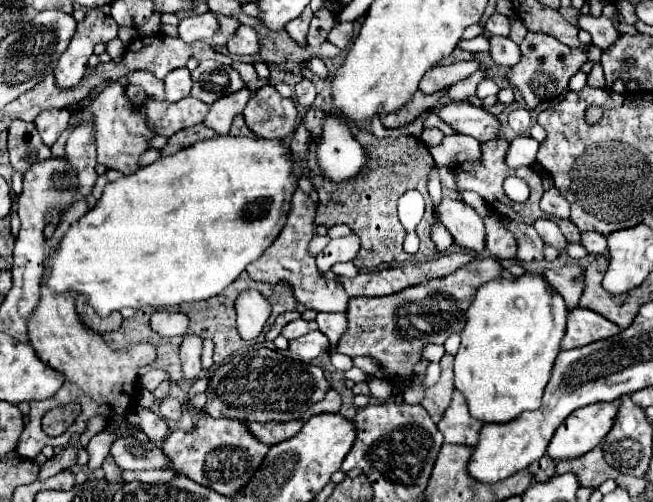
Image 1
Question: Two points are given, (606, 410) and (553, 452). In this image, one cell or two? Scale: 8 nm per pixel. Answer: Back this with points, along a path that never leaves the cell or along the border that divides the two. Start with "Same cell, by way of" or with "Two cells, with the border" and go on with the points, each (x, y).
Same cell, by way of (578, 433), (561, 443)

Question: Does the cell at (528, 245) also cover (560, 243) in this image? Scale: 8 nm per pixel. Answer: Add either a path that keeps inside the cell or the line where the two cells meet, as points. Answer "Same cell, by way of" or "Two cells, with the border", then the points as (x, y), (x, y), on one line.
Two cells, with the border (533, 225), (533, 228), (535, 228), (536, 233), (540, 236), (540, 238), (542, 238), (544, 244), (546, 245)

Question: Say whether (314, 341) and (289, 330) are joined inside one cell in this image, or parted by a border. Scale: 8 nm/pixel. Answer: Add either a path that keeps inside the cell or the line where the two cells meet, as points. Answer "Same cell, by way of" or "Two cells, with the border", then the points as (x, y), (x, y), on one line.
Two cells, with the border (289, 341), (295, 340), (295, 338), (300, 338), (301, 336), (305, 336), (305, 334), (308, 334), (310, 331), (318, 329)

